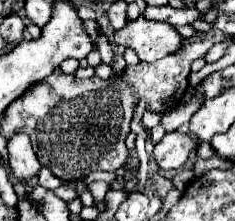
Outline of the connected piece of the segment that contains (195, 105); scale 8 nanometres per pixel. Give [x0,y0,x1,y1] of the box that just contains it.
[160,84,205,132]

